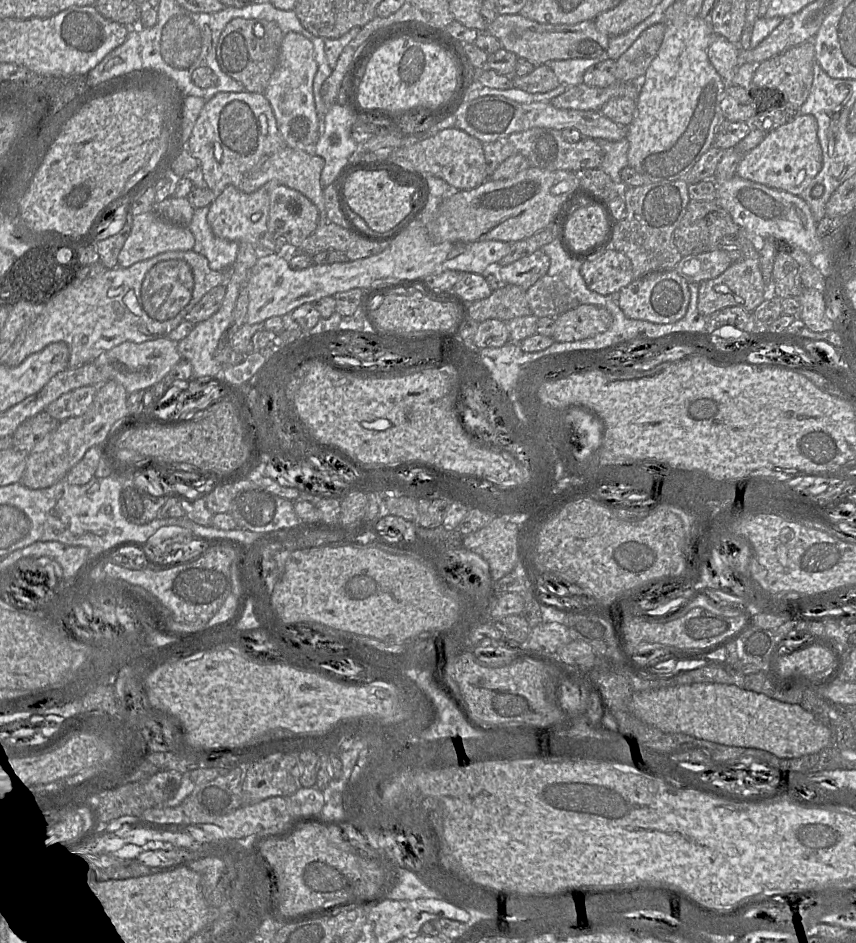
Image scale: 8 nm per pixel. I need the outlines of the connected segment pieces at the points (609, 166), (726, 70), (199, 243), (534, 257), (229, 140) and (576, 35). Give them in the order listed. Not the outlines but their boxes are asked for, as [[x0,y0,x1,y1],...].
[[594,138,629,196],[708,35,739,85],[188,207,239,270],[481,250,550,291],[186,92,327,223],[485,14,610,67]]

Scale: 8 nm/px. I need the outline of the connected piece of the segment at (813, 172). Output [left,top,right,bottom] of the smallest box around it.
[736,115,822,196]

